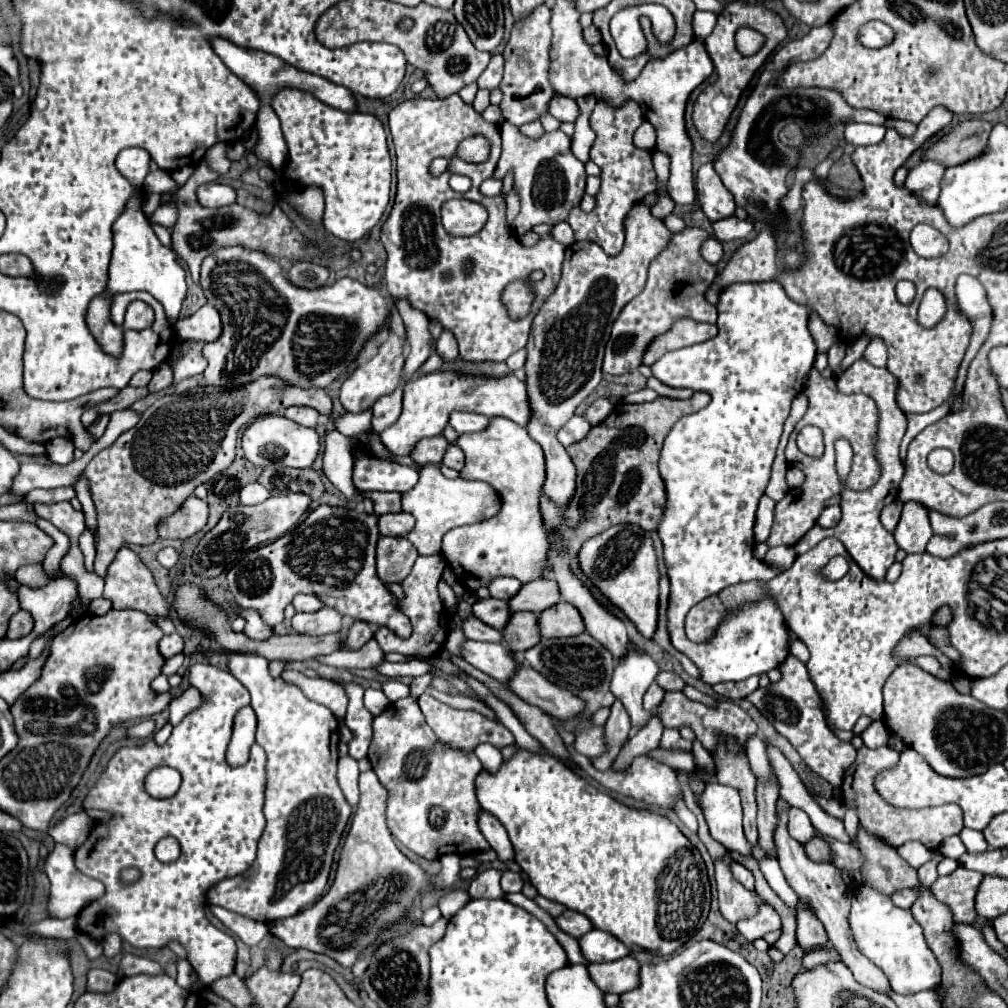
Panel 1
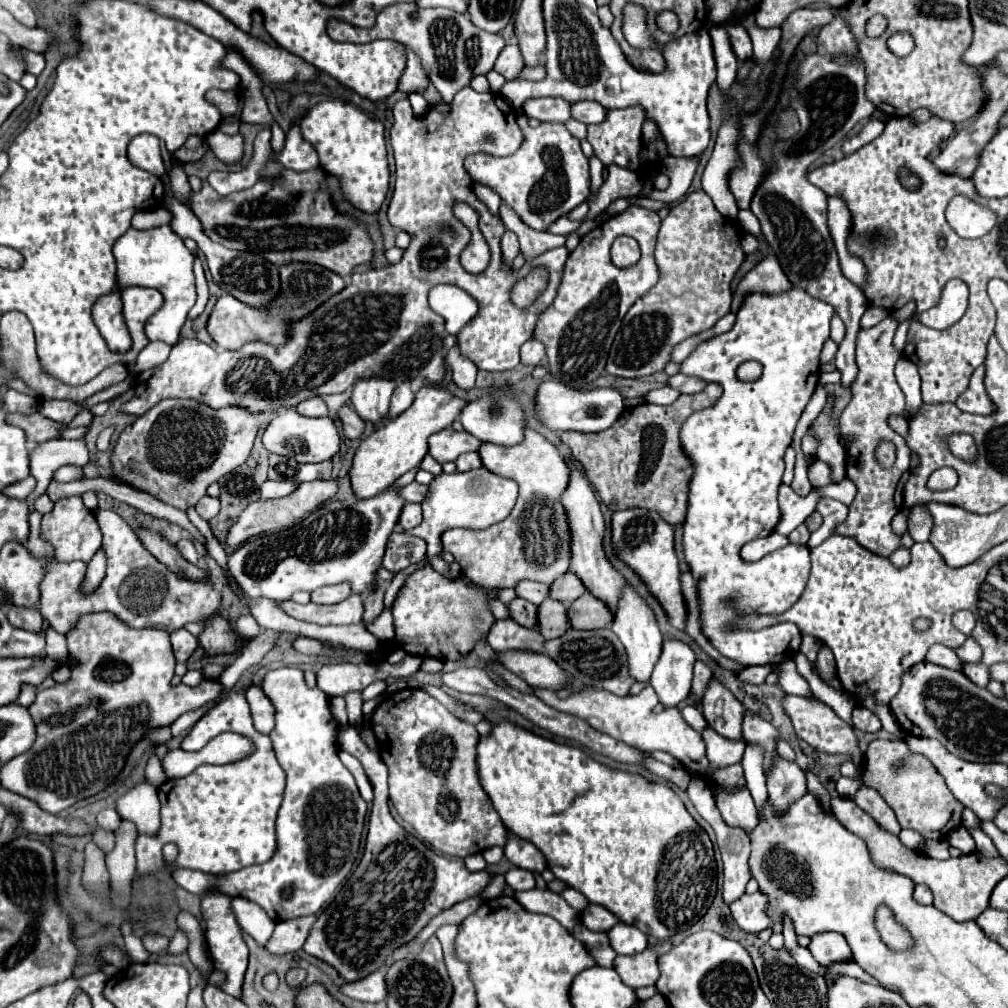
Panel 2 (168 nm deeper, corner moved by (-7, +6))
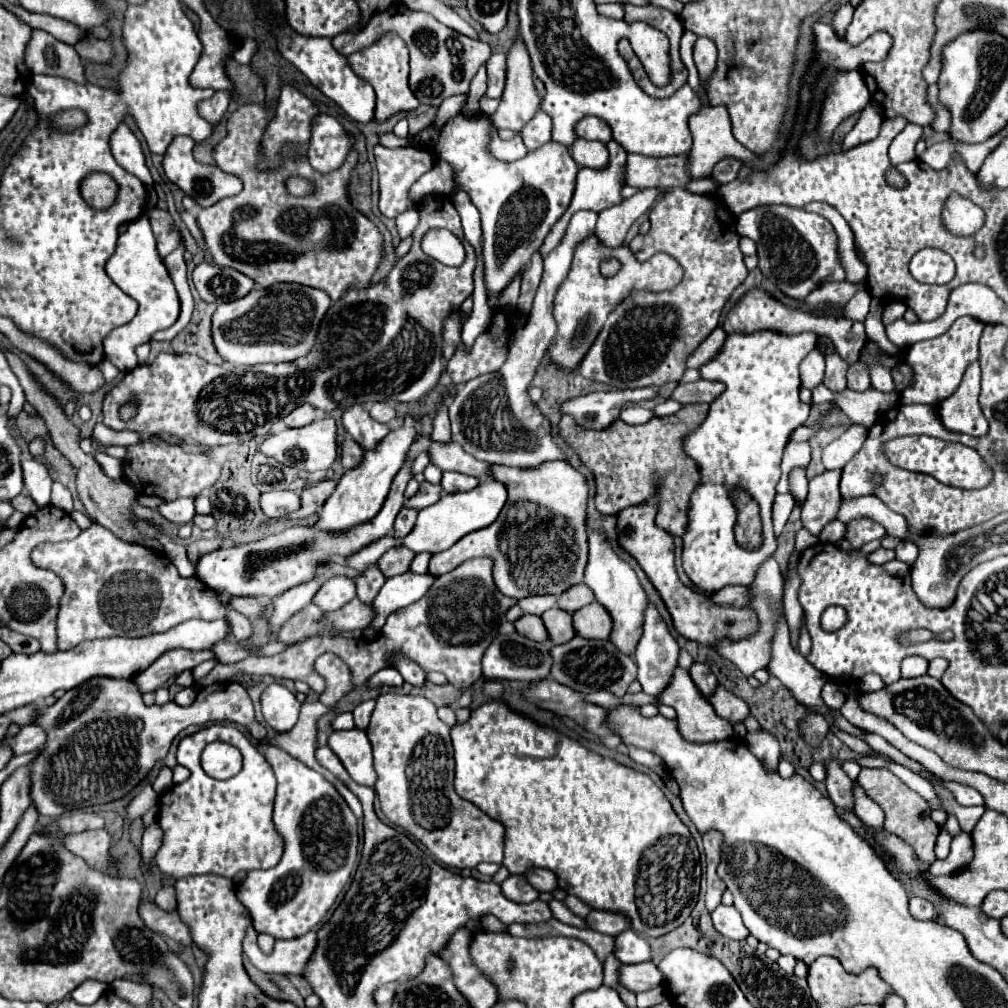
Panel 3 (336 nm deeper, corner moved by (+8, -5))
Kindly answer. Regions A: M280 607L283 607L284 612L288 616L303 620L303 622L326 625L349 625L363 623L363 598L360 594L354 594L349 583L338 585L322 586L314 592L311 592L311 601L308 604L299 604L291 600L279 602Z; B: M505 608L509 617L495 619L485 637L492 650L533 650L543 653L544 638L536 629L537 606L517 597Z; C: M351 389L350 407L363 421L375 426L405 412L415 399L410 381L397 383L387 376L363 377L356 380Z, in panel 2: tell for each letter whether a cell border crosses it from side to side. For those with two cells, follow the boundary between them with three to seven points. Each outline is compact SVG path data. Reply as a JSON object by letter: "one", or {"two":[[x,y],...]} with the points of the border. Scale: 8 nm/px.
{"A":{"two":[[352,593],[344,599],[330,604],[317,604],[310,601]]},"B":{"two":[[508,617],[526,627],[535,627]]},"C":{"two":[[397,383],[389,399],[387,417]]}}

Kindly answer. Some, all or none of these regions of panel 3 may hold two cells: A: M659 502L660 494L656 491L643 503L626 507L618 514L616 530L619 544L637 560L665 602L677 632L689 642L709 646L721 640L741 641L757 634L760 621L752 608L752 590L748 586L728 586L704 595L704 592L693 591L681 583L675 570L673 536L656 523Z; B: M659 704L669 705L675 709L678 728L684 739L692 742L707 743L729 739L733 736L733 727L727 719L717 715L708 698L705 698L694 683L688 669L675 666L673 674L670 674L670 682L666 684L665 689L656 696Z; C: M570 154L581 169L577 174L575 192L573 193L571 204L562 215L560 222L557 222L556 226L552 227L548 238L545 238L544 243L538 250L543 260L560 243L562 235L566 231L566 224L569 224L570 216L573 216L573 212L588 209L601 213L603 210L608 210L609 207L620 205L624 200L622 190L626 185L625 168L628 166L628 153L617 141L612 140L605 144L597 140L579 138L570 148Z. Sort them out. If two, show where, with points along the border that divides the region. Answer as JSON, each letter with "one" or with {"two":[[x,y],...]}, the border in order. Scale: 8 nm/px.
{"A":"one","B":"one","C":{"two":[[606,144],[608,158],[605,165],[600,168],[584,166],[581,169]]}}

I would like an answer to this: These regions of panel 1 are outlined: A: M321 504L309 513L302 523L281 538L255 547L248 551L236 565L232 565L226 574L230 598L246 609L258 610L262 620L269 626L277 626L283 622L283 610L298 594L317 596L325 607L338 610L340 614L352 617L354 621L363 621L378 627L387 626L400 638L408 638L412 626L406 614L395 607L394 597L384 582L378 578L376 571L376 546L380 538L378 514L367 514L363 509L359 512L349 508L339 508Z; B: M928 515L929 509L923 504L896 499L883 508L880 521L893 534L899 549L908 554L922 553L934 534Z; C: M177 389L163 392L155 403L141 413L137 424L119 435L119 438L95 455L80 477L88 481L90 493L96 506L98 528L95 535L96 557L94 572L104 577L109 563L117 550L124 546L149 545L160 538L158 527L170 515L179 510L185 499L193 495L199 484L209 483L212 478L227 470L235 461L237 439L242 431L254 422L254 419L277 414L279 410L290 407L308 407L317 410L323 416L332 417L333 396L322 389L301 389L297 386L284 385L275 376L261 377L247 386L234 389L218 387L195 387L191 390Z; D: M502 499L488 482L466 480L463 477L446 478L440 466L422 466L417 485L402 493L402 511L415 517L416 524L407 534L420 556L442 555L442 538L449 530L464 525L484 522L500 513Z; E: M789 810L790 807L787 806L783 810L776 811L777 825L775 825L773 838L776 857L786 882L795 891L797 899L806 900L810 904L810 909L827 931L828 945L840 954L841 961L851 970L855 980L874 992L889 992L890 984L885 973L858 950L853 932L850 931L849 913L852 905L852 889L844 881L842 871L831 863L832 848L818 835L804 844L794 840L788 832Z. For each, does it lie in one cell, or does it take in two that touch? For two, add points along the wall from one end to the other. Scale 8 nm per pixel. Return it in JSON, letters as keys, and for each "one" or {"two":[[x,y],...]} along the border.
{"A":"one","B":{"two":[[904,503],[900,518],[892,533]]},"C":"one","D":"one","E":{"two":[[803,844],[802,848],[814,861],[830,863]]}}

